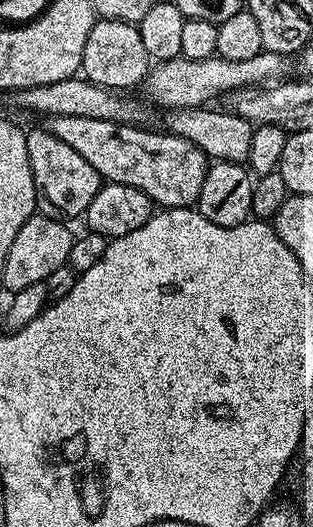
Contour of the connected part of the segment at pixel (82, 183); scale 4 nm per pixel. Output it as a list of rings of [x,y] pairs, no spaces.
[[[48,127],[28,129],[25,132],[25,141],[40,215],[62,222],[68,221],[68,216],[84,217],[87,206],[91,206],[91,198],[95,198],[103,183],[95,166],[91,166],[91,162],[87,162],[87,158],[82,158],[77,151],[71,150],[67,142],[55,138]]]

